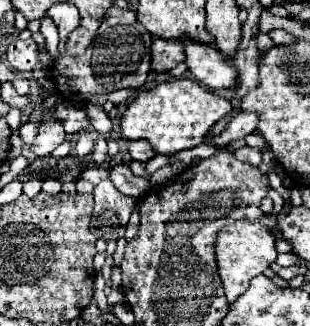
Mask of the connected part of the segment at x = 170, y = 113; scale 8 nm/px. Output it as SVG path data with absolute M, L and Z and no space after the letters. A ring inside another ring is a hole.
M174 79L158 83L154 89L140 91L120 117L126 139L146 139L156 153L174 155L192 149L204 141L210 127L232 111L232 103L192 79Z

